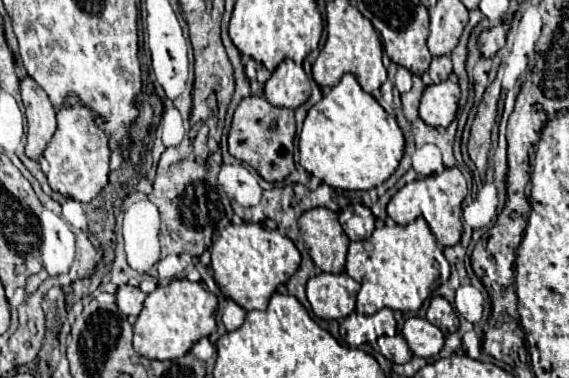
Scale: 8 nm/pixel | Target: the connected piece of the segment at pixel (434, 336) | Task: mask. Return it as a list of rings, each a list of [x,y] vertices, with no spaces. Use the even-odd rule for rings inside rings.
[[[418,316],[406,320],[402,328],[402,336],[406,338],[410,350],[420,358],[432,358],[444,346],[444,334],[426,318],[418,318]]]

